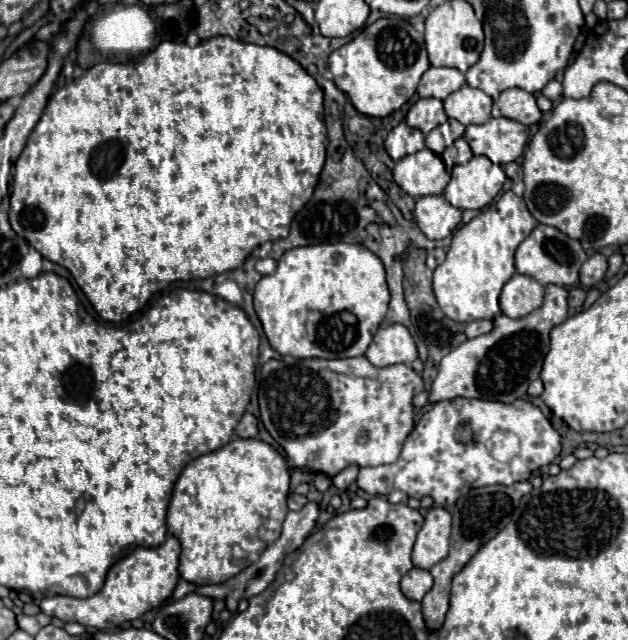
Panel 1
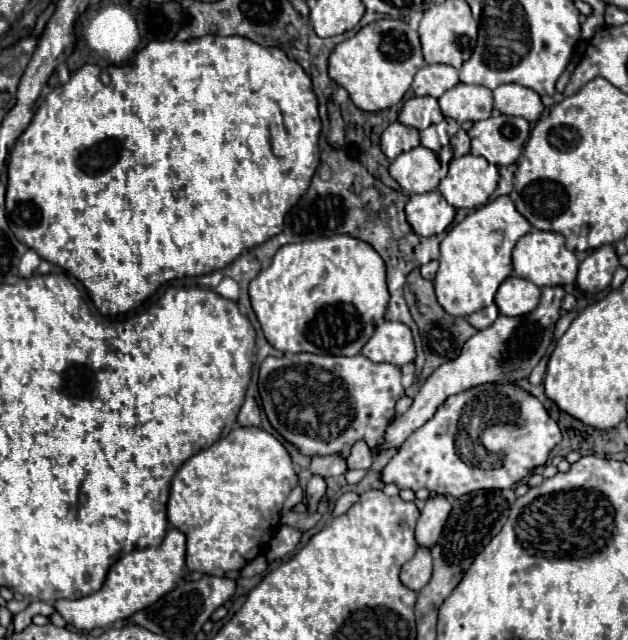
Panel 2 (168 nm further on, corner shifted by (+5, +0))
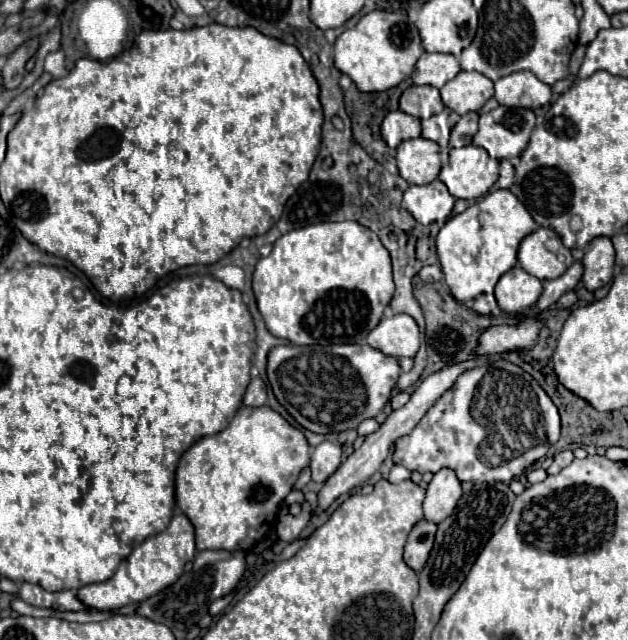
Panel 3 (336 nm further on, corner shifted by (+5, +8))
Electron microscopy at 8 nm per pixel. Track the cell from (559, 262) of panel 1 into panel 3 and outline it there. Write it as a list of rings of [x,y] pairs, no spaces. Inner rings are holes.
[[[539,227],[537,231],[529,233],[529,235],[521,241],[519,253],[517,253],[517,261],[519,261],[519,265],[521,265],[527,273],[531,273],[531,275],[535,275],[537,279],[543,281],[543,279],[557,279],[559,275],[563,275],[563,271],[567,271],[567,269],[573,265],[573,255],[571,255],[569,249],[563,247],[561,237],[559,237],[553,229]]]

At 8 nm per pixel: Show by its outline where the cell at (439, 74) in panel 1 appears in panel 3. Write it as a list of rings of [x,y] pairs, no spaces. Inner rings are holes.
[[[423,53],[411,75],[415,85],[431,85],[441,89],[461,71],[455,55],[445,53]]]

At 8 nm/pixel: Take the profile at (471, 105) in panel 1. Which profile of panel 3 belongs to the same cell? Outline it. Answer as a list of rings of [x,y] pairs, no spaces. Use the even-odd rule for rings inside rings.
[[[461,71],[455,79],[443,85],[443,103],[459,115],[481,111],[483,105],[493,97],[493,81],[477,71]]]

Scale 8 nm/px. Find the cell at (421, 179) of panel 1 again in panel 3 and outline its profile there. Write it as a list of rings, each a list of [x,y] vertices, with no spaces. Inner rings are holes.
[[[423,137],[403,141],[397,147],[397,167],[409,185],[431,183],[441,171],[439,145]]]

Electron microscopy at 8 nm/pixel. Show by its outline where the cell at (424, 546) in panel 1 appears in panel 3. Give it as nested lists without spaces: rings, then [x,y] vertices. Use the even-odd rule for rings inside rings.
[[[439,471],[433,475],[433,481],[427,485],[425,501],[423,501],[423,515],[425,521],[441,523],[451,515],[457,501],[461,497],[461,483],[455,479],[453,471]]]

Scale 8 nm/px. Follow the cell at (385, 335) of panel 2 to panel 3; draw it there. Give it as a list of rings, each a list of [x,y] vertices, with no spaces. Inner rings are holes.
[[[409,315],[383,317],[367,335],[367,343],[391,357],[415,357],[419,349],[419,327]]]

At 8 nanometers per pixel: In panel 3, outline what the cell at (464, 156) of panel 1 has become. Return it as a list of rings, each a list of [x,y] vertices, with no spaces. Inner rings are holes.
[[[467,113],[467,115],[463,115],[459,119],[459,123],[451,131],[451,143],[453,143],[453,147],[471,145],[471,139],[473,139],[473,135],[477,131],[477,119],[479,119],[477,113]]]

